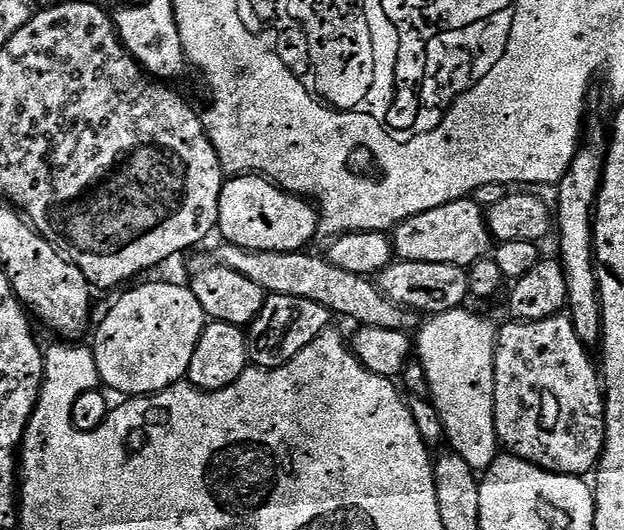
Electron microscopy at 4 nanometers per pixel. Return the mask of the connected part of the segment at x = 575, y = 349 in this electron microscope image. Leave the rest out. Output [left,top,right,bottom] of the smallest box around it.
[496,313,597,477]

